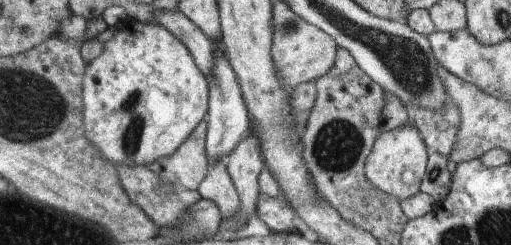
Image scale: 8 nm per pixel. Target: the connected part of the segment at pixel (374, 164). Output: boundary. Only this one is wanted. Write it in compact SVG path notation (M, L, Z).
M412 122L405 127L382 132L365 164L367 179L378 189L400 200L414 197L421 192L430 153L431 150L424 142L423 135Z

